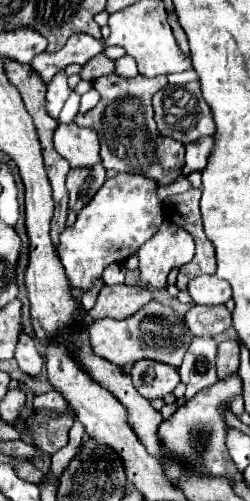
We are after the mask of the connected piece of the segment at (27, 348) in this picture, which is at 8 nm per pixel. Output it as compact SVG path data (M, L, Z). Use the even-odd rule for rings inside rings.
M22 334L20 336L18 346L16 346L16 362L18 362L20 370L26 372L28 376L40 374L40 370L44 366L44 358L38 352L38 348L34 346L32 336L28 336L28 334Z

